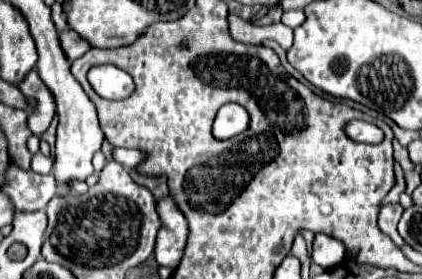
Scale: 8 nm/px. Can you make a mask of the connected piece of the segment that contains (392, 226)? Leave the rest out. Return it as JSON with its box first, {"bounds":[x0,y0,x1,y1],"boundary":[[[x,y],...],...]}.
{"bounds":[379,203,405,244],"boundary":[[[397,203],[385,204],[385,206],[381,206],[381,212],[379,212],[379,228],[381,228],[381,232],[385,232],[395,244],[405,244],[405,242],[401,240],[401,236],[397,234],[397,225],[403,211],[404,208]]]}

